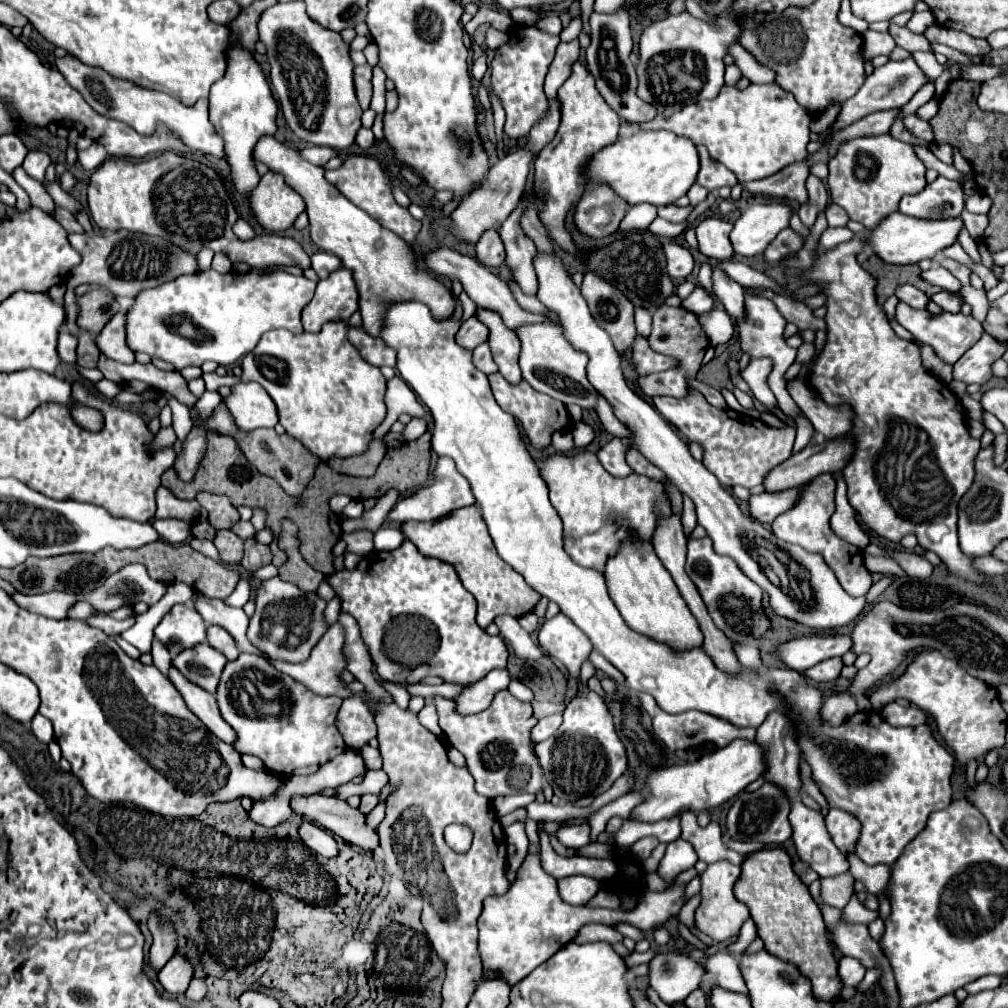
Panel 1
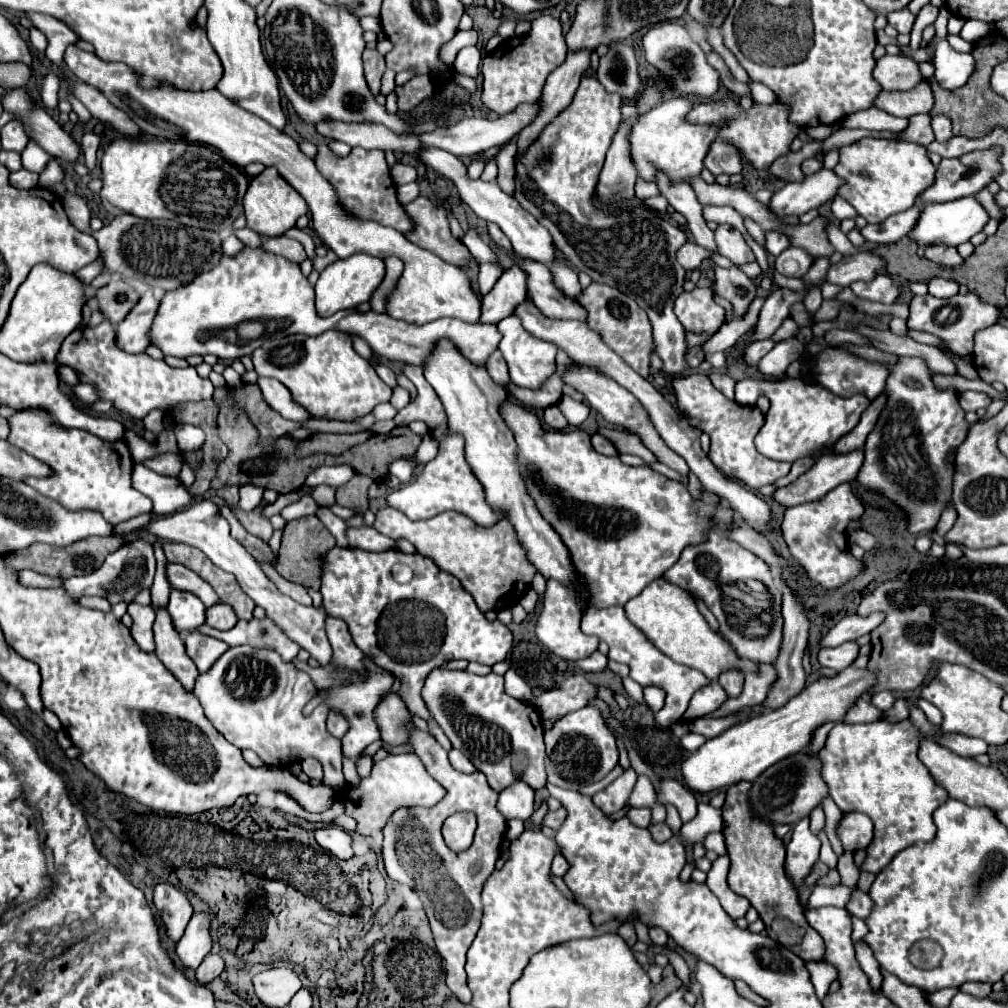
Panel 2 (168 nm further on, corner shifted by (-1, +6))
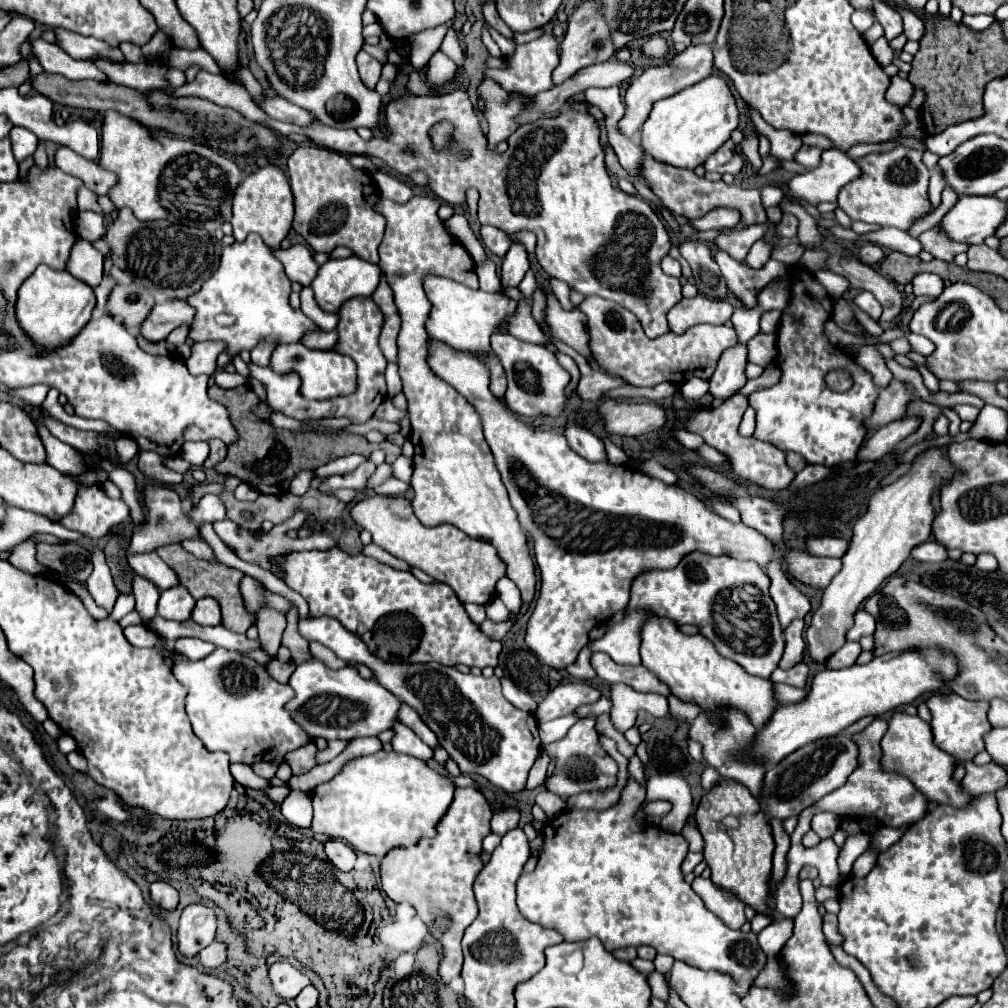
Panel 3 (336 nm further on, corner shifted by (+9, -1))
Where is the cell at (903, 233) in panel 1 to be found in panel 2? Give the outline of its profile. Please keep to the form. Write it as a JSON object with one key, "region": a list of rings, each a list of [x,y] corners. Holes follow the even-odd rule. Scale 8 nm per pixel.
{"region":[[[961,197],[949,203],[929,203],[923,207],[915,229],[909,233],[911,239],[923,245],[959,245],[969,241],[973,235],[981,233],[989,221],[989,213],[975,197]]]}

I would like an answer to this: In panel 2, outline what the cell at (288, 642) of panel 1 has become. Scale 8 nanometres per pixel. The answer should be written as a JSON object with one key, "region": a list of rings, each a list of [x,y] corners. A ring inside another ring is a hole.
{"region":[[[249,619],[249,621],[237,621],[237,625],[229,631],[219,631],[219,629],[209,629],[207,623],[199,625],[197,631],[217,637],[225,641],[227,645],[251,645],[257,649],[273,649],[281,655],[281,659],[291,661],[299,653],[299,645],[289,641],[281,629],[275,627],[271,619]]]}

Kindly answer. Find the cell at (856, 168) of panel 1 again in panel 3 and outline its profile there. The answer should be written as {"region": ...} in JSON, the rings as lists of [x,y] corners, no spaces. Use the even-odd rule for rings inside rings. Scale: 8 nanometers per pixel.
{"region":[[[895,146],[893,150],[867,154],[857,158],[855,162],[861,168],[861,176],[849,182],[837,198],[839,208],[855,222],[879,224],[879,226],[895,226],[901,230],[909,230],[913,222],[929,212],[929,198],[927,198],[927,184],[929,184],[929,170],[921,162],[923,152]],[[905,158],[905,170],[899,168],[899,162]]]}

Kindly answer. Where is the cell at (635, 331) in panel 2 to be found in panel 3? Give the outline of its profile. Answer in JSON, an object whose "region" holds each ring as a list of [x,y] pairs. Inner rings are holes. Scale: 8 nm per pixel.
{"region":[[[551,280],[551,290],[559,298],[565,310],[581,310],[587,316],[589,332],[589,350],[597,366],[605,372],[625,378],[631,386],[657,386],[661,382],[683,384],[691,376],[701,376],[709,380],[721,352],[737,344],[737,334],[731,326],[713,326],[697,324],[683,334],[667,332],[655,340],[647,338],[639,320],[615,302],[607,302],[599,296],[587,296],[579,306],[573,306],[569,300],[569,286],[561,280]]]}

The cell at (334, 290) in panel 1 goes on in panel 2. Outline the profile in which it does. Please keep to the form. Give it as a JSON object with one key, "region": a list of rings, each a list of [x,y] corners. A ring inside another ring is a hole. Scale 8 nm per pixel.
{"region":[[[355,253],[347,259],[339,259],[325,267],[325,271],[319,275],[315,293],[317,293],[317,313],[321,317],[329,317],[343,309],[355,309],[357,305],[371,299],[373,291],[381,285],[385,277],[385,263],[379,257],[369,257],[365,253]]]}

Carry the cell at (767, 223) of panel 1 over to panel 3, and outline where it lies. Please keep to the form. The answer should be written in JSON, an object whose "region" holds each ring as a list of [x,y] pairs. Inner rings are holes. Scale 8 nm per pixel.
{"region":[[[831,148],[821,156],[821,164],[815,170],[797,174],[789,182],[785,198],[789,202],[809,202],[813,206],[821,202],[837,202],[839,190],[859,176],[859,166],[843,150]]]}

